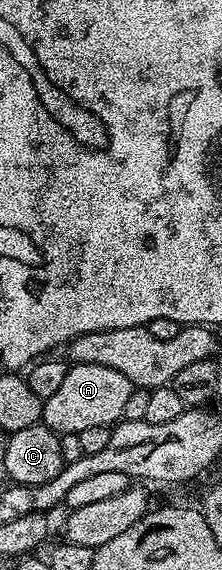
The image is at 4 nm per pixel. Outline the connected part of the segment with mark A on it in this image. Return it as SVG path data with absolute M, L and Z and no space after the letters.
M85 362L69 365L66 380L62 380L54 396L43 399L43 425L59 435L66 432L80 434L86 428L113 427L123 419L126 400L130 400L133 389L131 380L122 376L122 372L114 372L114 368Z

